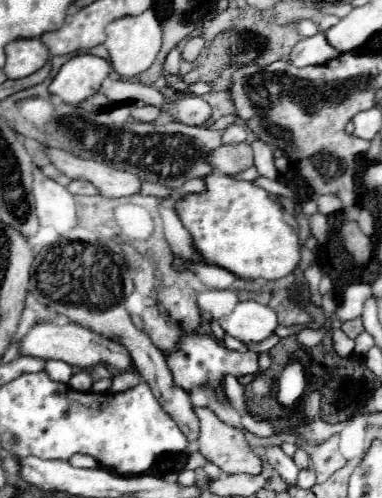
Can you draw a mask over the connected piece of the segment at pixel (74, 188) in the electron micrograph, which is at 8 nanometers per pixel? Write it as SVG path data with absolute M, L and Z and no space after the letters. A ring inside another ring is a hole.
M71 181L67 185L67 191L73 195L97 195L97 189L91 183L81 183L81 181Z

